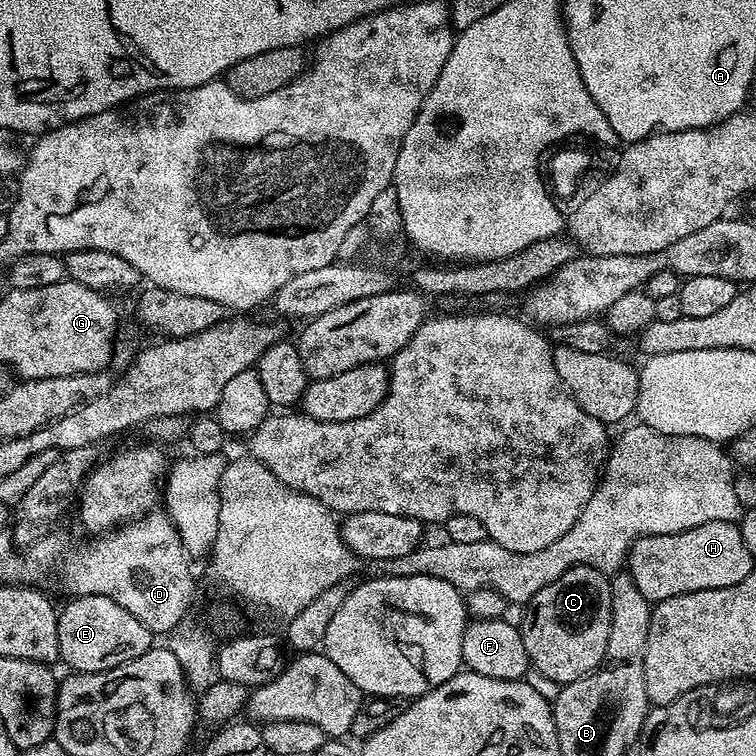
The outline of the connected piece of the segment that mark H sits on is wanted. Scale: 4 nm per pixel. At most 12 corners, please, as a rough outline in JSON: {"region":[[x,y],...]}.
{"region":[[739,523],[643,536],[626,568],[659,602],[738,586],[754,570]]}

